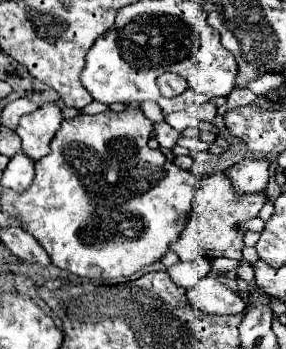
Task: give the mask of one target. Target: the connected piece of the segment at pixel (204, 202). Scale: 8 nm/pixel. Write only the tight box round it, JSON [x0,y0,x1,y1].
[170,173,266,261]

